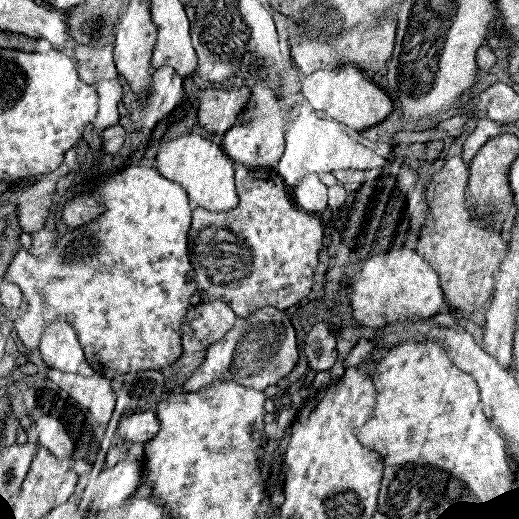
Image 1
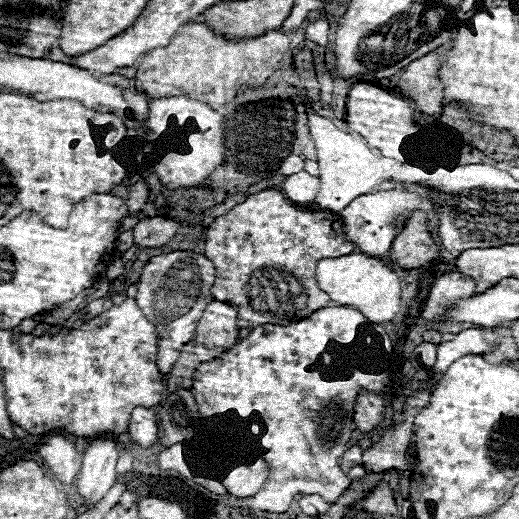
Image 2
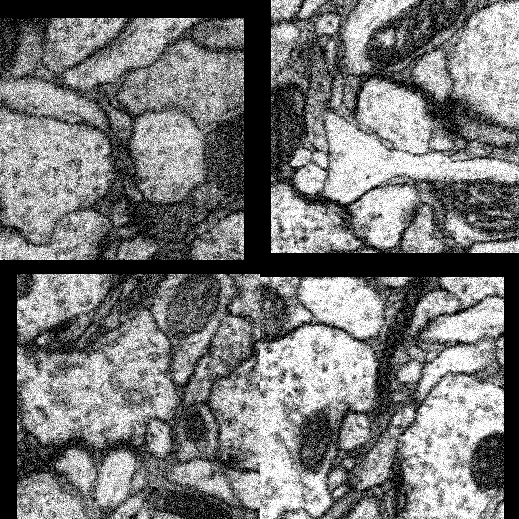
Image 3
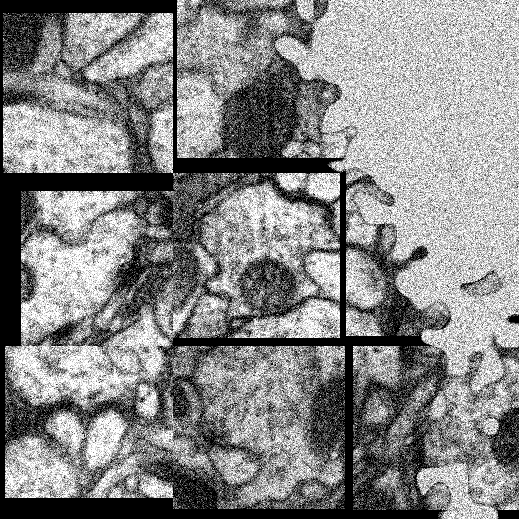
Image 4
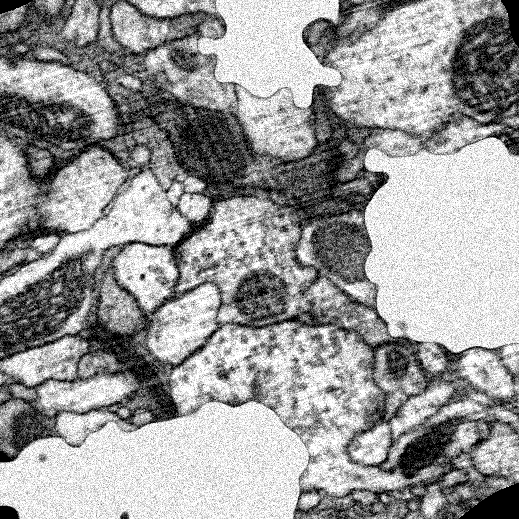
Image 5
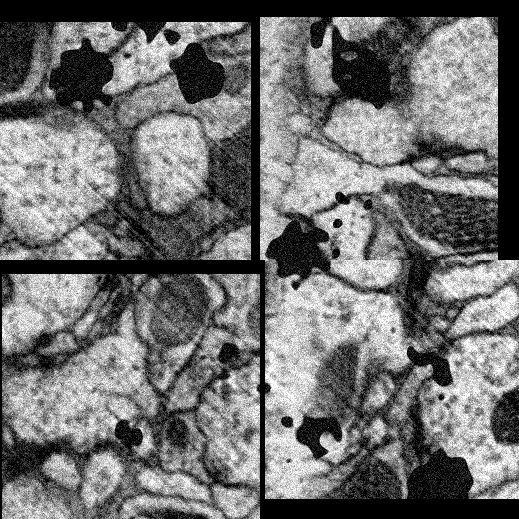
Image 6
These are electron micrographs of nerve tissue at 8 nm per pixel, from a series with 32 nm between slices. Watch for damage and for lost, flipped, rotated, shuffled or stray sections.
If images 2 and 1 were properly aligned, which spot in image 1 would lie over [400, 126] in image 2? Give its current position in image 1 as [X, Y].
[336, 82]

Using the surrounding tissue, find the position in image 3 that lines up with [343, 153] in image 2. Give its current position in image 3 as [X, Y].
[354, 146]

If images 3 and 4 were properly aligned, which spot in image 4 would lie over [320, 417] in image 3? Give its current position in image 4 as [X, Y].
[334, 390]

